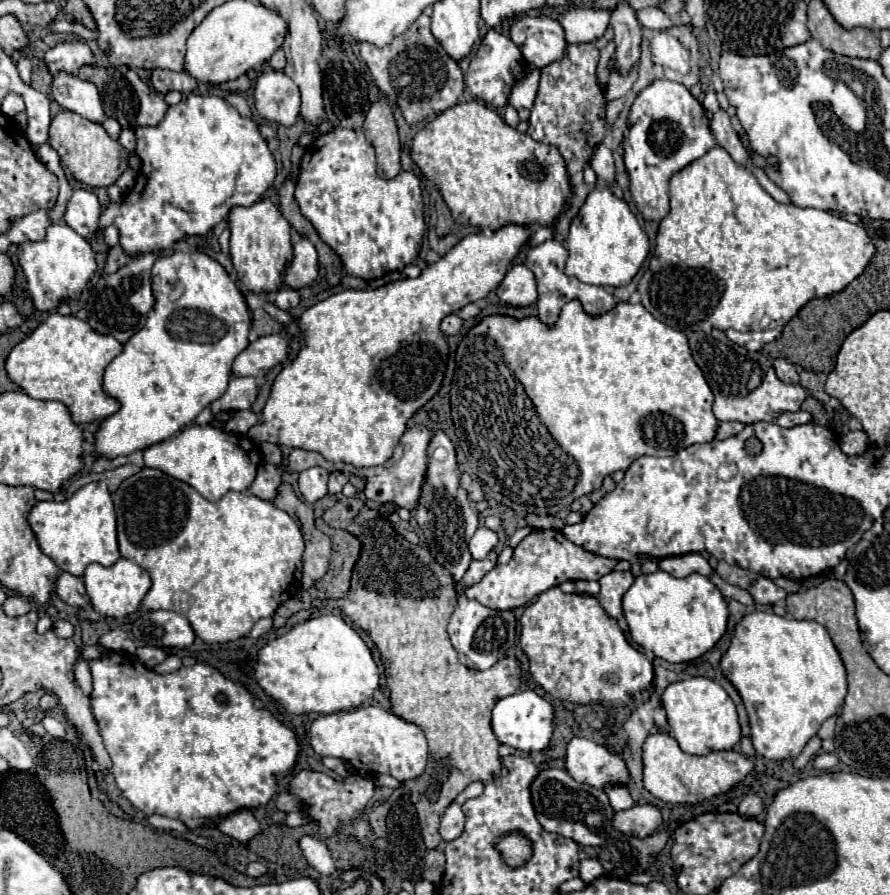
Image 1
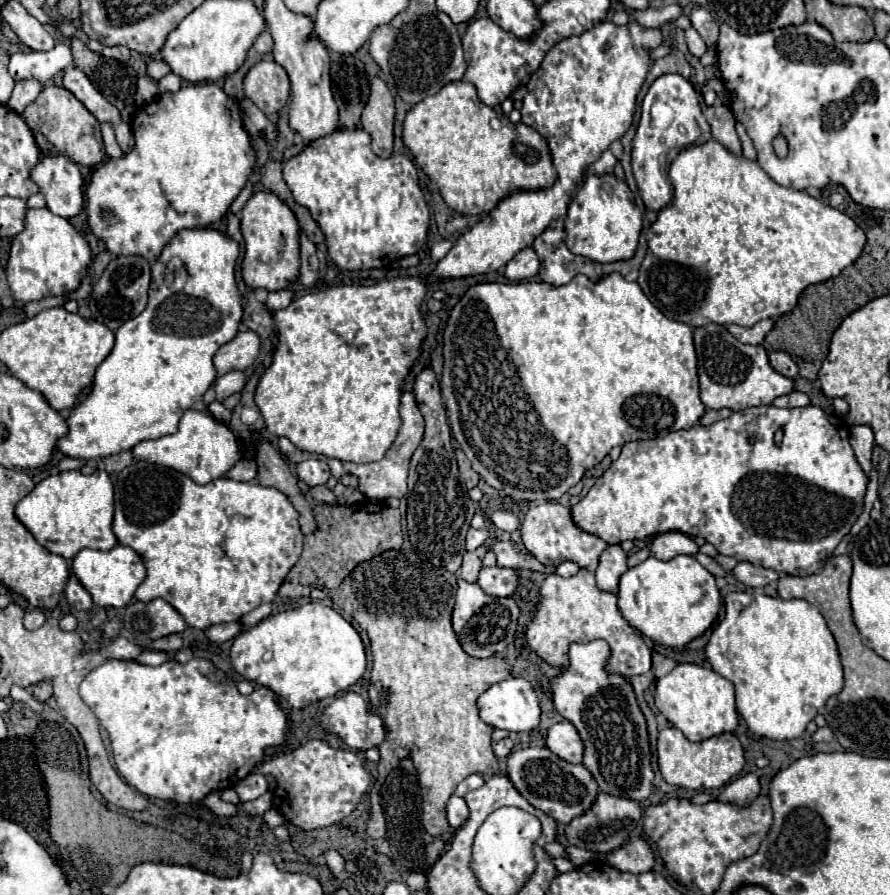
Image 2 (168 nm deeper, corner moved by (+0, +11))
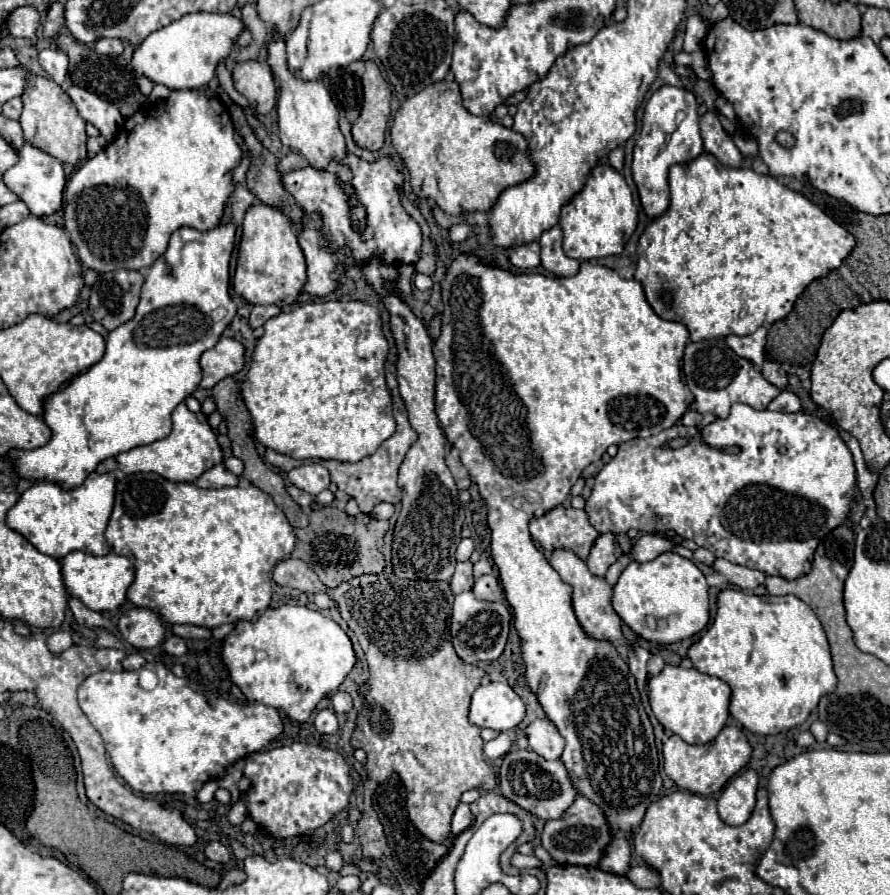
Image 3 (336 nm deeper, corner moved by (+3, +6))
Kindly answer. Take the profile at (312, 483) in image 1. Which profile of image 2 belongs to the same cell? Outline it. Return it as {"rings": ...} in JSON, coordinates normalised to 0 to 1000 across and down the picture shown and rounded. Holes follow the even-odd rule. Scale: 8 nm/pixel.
{"rings":[[[348,512],[348,514],[337,516],[333,521],[333,530],[335,530],[335,536],[339,536],[348,545],[366,541],[371,534],[371,525],[369,525],[366,516],[357,514],[357,512]]]}

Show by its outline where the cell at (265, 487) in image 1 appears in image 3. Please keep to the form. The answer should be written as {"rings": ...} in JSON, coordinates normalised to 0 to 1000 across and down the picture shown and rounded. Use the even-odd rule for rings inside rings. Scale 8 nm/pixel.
{"rings":[[[246,517],[239,524],[230,526],[226,533],[221,533],[221,537],[217,537],[217,540],[226,542],[230,546],[248,546],[248,544],[266,542],[266,533],[262,528],[257,528],[251,517]]]}

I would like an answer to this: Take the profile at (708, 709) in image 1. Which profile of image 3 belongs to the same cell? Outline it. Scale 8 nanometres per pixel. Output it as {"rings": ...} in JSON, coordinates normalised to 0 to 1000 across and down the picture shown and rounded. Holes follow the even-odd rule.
{"rings":[[[747,743],[740,754],[729,756],[729,785],[738,806],[774,832],[790,832],[806,823],[819,801],[819,781],[821,770],[815,761],[783,747]]]}

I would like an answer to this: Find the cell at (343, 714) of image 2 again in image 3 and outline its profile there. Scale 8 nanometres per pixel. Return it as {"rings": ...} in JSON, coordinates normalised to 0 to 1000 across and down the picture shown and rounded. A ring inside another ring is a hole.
{"rings":[[[379,772],[372,779],[372,785],[376,790],[376,797],[390,797],[397,790],[397,781],[394,781],[394,777],[390,772]]]}

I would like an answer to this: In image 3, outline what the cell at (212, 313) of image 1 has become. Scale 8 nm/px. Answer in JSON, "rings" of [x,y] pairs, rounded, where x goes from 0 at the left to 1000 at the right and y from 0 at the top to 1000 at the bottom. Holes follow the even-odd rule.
{"rings":[[[262,249],[244,251],[228,260],[215,254],[203,254],[192,263],[188,280],[167,301],[152,354],[122,372],[116,401],[96,417],[82,421],[73,435],[51,444],[51,461],[46,468],[57,479],[53,497],[33,504],[10,502],[8,511],[15,515],[21,533],[64,540],[69,546],[84,546],[116,513],[185,491],[192,484],[194,457],[208,448],[226,426],[226,394],[246,381],[248,372],[266,350],[266,343],[257,332],[257,289],[262,283],[262,269]]]}

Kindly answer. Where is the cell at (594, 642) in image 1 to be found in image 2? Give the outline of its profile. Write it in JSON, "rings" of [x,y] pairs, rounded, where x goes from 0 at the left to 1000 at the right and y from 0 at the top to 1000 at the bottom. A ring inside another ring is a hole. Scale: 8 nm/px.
{"rings":[[[652,637],[647,644],[640,644],[640,646],[631,646],[631,644],[625,644],[625,641],[622,644],[613,644],[613,648],[607,655],[607,670],[602,675],[600,688],[598,688],[598,693],[593,695],[593,702],[591,702],[591,717],[593,717],[593,722],[609,737],[613,737],[618,744],[636,746],[638,744],[638,724],[640,724],[643,717],[654,720],[654,717],[665,717],[665,715],[672,715],[672,713],[681,715],[683,722],[685,722],[685,735],[683,735],[683,742],[681,742],[681,751],[683,753],[694,753],[694,755],[701,755],[701,758],[710,758],[710,755],[726,753],[730,749],[730,744],[733,744],[730,742],[733,726],[726,722],[721,711],[715,708],[715,704],[701,693],[701,688],[694,682],[692,666],[685,664],[685,661],[674,661],[670,657],[665,639]]]}

